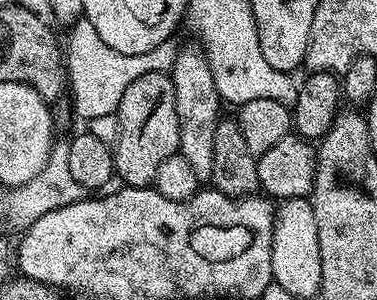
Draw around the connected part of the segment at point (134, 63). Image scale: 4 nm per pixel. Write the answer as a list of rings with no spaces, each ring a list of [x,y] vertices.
[[[84,16],[68,27],[69,39],[63,42],[63,57],[67,73],[67,90],[73,93],[71,110],[82,120],[93,117],[116,114],[119,100],[123,100],[123,92],[127,92],[127,84],[131,80],[139,80],[147,72],[169,72],[173,68],[175,46],[172,41],[159,44],[159,48],[151,48],[151,52],[143,52],[139,56],[127,56],[123,52],[115,52],[115,48],[107,48],[103,40],[99,40],[99,32],[91,25],[91,20]]]

